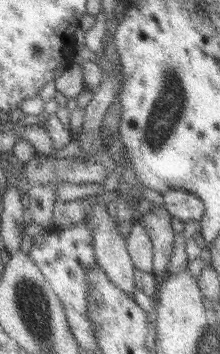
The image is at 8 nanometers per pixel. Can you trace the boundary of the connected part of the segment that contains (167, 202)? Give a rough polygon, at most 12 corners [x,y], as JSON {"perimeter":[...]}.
{"perimeter":[[165,190],[163,208],[180,222],[199,221],[203,204],[184,190]]}

